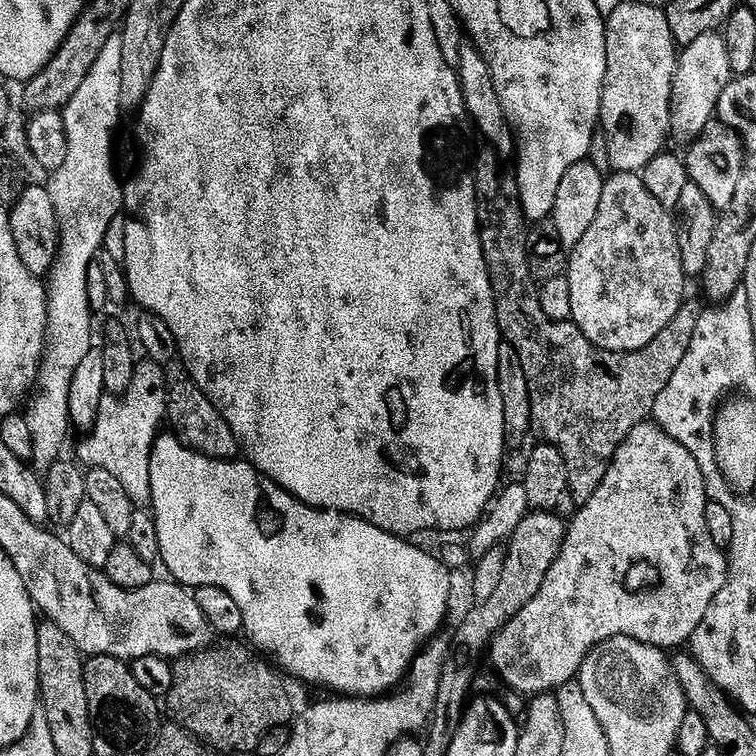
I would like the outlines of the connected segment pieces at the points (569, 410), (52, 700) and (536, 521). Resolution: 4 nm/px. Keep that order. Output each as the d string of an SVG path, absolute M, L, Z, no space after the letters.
M689 299L678 310L678 314L674 314L670 326L666 326L666 330L662 330L662 334L654 338L654 342L650 342L642 350L633 352L607 352L605 348L592 344L590 338L586 338L586 334L575 322L557 323L558 356L547 358L546 372L550 377L546 380L546 386L538 384L533 389L535 401L530 406L530 412L536 419L541 434L544 435L543 439L557 446L563 454L568 464L570 496L573 496L576 502L591 498L594 490L598 490L602 478L606 478L608 465L611 464L616 451L623 446L630 430L645 423L653 415L659 394L666 389L666 384L670 382L670 378L686 357L686 352L694 339L701 311L702 304Z
M41 621L39 630L39 672L42 714L51 730L57 753L78 752L82 742L91 745L95 737L92 719L89 717L89 698L86 694L86 660L75 639L54 621Z
M537 510L530 511L521 525L514 530L506 544L507 558L498 591L490 601L477 603L471 607L469 616L460 626L455 627L452 634L453 654L439 686L439 698L442 708L446 710L449 727L455 728L464 717L476 676L474 661L479 658L483 649L485 651L491 645L492 637L513 620L518 610L522 610L522 606L526 606L526 602L530 602L530 598L534 598L538 590L542 590L542 582L546 582L546 574L550 574L550 566L554 566L567 535L566 520L555 516L552 512L537 512Z

